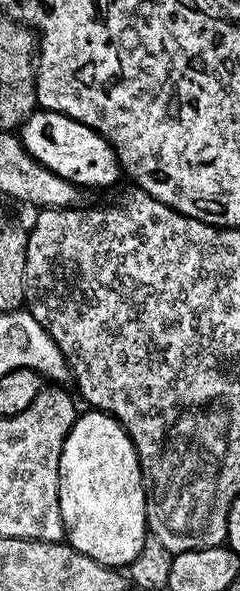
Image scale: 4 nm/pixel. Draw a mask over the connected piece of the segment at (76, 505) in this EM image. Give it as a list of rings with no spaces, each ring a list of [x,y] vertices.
[[[84,410],[77,415],[62,446],[58,498],[66,542],[74,550],[86,554],[86,558],[94,558],[94,562],[117,570],[127,569],[134,562],[134,558],[138,558],[138,550],[142,550],[149,535],[144,479],[132,439],[115,418],[95,410]]]

